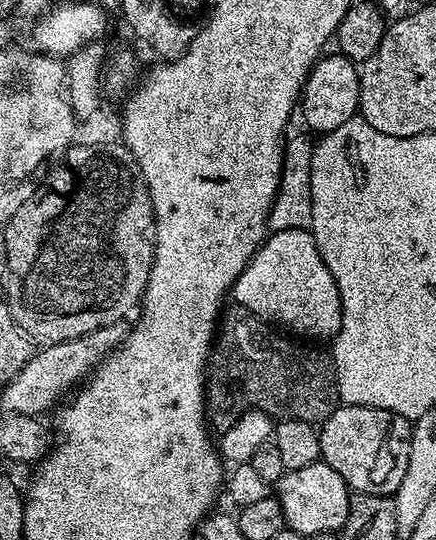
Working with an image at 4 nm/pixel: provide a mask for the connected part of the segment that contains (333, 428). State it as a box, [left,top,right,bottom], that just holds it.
[318,404,412,497]

